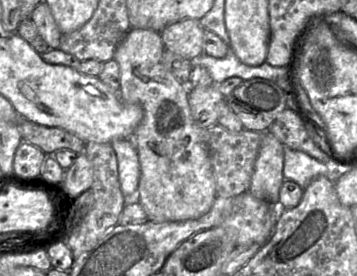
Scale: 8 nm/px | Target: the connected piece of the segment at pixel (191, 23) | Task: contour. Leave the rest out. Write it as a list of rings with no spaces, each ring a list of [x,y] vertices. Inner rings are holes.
[[[184,19],[166,26],[161,32],[164,46],[188,60],[203,53],[204,27],[200,20]]]

